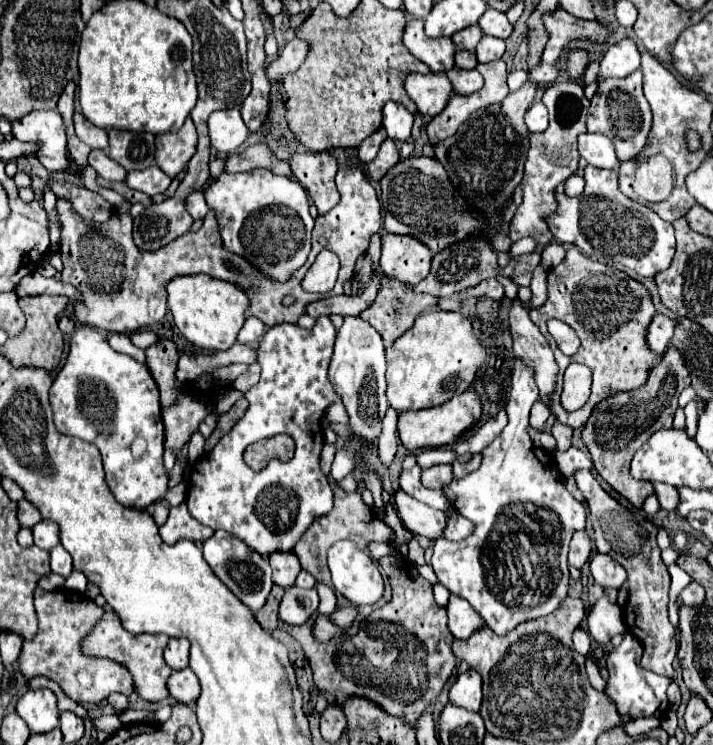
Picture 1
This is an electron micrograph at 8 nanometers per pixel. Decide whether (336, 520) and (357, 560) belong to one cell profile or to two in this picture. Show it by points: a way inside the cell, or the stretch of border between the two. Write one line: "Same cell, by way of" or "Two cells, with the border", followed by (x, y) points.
Two cells, with the border (334, 587), (332, 578), (330, 578), (330, 569), (328, 568), (328, 550), (335, 543), (342, 540), (352, 541), (358, 548), (365, 549)

